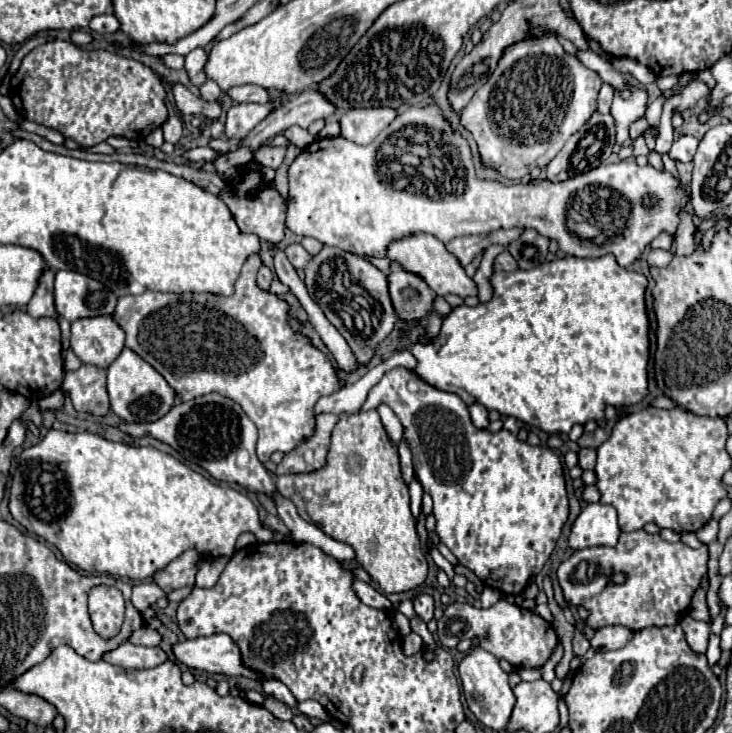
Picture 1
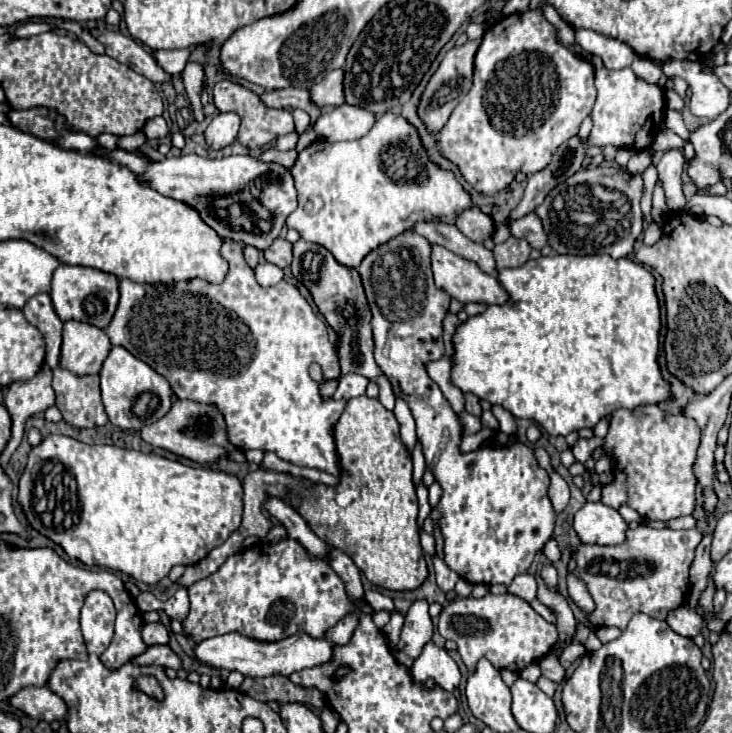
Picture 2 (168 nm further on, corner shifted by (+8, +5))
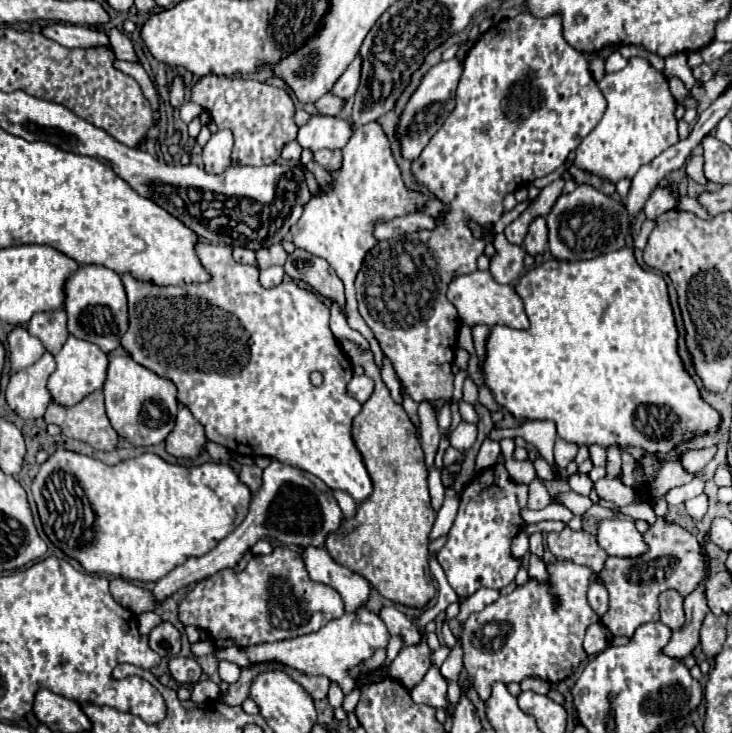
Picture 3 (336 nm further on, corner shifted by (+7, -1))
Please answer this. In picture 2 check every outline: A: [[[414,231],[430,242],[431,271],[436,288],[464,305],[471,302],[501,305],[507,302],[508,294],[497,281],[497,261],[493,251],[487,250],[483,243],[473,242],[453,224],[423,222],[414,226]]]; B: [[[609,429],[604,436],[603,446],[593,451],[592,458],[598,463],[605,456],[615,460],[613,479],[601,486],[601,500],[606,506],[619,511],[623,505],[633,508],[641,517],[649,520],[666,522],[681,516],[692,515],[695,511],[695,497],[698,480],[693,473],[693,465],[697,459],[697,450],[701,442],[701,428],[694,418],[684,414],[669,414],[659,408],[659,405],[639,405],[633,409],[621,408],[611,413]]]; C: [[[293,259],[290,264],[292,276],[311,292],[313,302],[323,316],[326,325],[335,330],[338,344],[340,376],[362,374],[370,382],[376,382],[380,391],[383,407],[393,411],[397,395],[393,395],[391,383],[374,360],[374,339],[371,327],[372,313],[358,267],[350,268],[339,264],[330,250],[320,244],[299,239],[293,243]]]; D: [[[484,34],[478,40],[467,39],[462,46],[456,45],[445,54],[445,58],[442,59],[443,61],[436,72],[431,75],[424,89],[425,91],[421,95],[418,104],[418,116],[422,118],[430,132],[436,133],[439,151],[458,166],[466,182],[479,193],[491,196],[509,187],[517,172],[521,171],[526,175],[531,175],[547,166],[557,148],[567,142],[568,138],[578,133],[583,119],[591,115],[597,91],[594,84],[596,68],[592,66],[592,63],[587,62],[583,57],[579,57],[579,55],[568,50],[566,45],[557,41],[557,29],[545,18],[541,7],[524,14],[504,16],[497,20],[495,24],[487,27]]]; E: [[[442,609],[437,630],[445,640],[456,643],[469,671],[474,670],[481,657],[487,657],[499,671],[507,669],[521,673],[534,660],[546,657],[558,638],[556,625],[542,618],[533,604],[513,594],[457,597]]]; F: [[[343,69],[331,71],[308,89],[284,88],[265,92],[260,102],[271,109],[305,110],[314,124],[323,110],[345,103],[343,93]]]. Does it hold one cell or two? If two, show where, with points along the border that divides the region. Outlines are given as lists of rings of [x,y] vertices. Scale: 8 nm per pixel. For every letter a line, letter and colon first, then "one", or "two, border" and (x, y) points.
A: two, border (430, 244), (442, 245), (460, 257), (470, 259), (482, 271), (495, 276)
B: one
C: one
D: two, border (482, 38), (473, 60), (472, 84), (436, 133)
E: one
F: two, border (308, 89), (307, 93), (310, 99), (322, 110)

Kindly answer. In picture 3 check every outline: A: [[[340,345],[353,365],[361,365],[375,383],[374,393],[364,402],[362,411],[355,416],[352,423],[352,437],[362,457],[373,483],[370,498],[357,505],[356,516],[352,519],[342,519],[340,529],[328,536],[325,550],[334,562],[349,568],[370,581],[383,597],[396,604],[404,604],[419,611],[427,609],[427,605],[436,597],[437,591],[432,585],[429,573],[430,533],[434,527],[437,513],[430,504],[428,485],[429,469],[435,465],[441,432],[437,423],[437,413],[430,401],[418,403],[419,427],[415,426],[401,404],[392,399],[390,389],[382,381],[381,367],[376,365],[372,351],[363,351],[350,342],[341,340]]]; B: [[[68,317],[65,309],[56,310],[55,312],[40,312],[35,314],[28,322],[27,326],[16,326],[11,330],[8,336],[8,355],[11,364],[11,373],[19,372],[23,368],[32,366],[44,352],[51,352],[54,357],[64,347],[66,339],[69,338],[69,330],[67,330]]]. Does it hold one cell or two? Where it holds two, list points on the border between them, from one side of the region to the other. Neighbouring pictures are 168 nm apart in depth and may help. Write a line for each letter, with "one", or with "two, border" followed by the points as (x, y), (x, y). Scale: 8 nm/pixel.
A: two, border (419, 427), (418, 435), (424, 455), (424, 463), (428, 469)
B: two, border (26, 326), (27, 331), (34, 335), (46, 350)

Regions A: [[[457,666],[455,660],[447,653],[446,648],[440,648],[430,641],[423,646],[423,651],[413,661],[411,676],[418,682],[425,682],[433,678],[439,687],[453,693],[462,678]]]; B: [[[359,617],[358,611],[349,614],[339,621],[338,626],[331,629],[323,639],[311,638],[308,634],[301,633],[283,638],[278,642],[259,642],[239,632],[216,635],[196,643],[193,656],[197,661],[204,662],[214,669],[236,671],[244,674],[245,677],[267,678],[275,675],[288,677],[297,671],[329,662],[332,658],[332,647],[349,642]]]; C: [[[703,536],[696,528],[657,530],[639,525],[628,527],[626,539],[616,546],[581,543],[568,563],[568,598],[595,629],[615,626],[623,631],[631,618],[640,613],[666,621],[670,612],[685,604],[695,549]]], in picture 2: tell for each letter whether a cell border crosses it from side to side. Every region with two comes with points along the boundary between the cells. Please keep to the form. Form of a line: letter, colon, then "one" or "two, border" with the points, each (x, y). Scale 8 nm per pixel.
A: one
B: one
C: two, border (572, 553), (572, 572), (583, 583), (594, 604), (593, 609), (586, 615)

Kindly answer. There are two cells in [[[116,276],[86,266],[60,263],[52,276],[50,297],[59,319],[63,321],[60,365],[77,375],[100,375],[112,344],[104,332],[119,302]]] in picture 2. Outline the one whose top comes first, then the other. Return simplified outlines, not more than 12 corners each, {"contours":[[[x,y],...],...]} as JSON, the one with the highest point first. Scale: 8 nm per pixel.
{"contours":[[[60,263],[50,297],[63,323],[104,329],[120,298],[118,278]],[[63,323],[60,365],[100,375],[112,344],[98,326]]]}

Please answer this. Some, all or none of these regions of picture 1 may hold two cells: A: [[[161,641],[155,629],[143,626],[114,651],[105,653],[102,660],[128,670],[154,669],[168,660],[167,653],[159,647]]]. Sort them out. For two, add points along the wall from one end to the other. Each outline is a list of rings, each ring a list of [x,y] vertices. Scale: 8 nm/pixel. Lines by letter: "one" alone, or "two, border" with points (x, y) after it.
A: two, border (128, 640), (144, 646), (158, 646)

